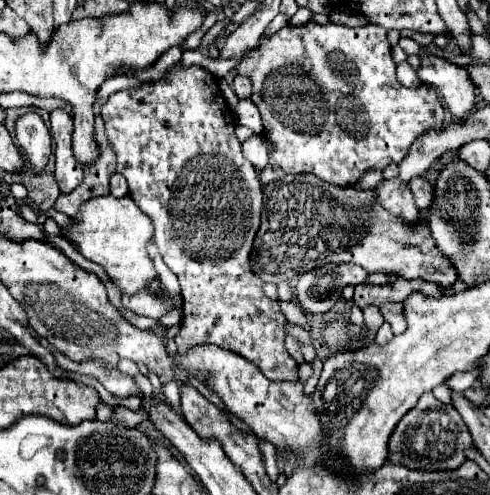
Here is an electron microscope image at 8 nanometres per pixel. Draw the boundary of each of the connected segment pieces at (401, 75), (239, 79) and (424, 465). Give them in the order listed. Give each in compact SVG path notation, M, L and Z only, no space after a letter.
M408 62L398 64L396 74L398 74L398 80L400 80L404 86L408 86L408 88L416 88L416 86L422 84L422 80L418 80L418 76L416 76L416 70L414 70Z
M238 74L236 78L234 78L234 92L238 94L238 98L248 98L250 96L250 92L252 92L252 82L250 82L250 78L248 76L242 76L242 74Z
M432 392L422 394L418 404L398 422L390 438L390 462L404 464L414 470L454 470L466 462L464 450L474 446L462 416L454 406L446 406Z

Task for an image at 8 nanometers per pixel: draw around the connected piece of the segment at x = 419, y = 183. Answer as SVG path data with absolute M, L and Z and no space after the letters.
M414 178L414 180L410 180L410 186L414 192L418 210L428 210L432 204L432 198L434 198L434 184L426 178Z

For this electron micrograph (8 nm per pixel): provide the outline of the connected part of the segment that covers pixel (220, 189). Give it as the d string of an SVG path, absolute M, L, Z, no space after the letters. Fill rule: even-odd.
M180 62L174 64L168 74L158 80L158 82L148 82L140 84L138 88L126 88L126 90L118 90L114 92L108 102L102 106L102 118L106 122L106 134L108 140L118 156L118 168L116 172L120 172L122 176L126 176L128 180L128 188L130 188L130 196L134 198L134 202L138 204L138 208L150 216L152 224L154 224L154 242L160 248L160 254L166 262L166 266L178 276L180 286L182 286L182 300L184 300L184 308L182 308L182 324L180 324L180 332L176 334L176 344L178 344L178 352L188 352L190 348L198 346L198 344L214 344L220 346L224 350L236 352L242 358L254 362L264 376L268 376L270 380L290 380L296 382L298 380L298 364L296 360L286 352L284 348L284 338L286 338L286 326L288 320L284 318L278 300L270 300L264 292L262 292L262 280L250 272L250 252L252 252L252 244L254 244L254 236L260 228L260 216L262 216L262 182L258 178L256 168L242 156L242 146L238 142L238 138L234 136L234 118L232 118L232 110L228 110L224 96L220 92L218 80L212 72L200 68L200 66L182 66Z

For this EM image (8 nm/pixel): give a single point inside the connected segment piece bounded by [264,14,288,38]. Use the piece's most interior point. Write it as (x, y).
(280, 20)

